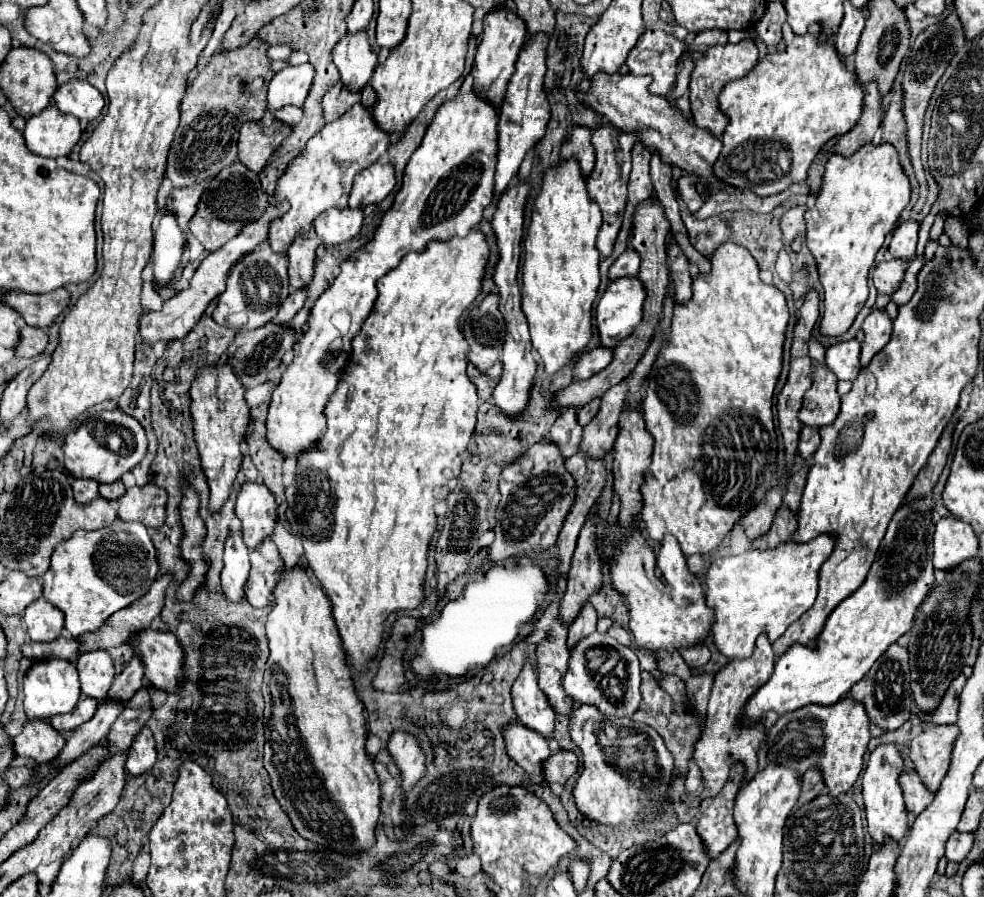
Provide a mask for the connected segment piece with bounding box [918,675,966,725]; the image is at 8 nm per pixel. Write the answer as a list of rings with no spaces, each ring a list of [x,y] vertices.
[[[958,675],[958,679],[954,679],[954,683],[950,683],[950,687],[946,689],[946,695],[942,695],[942,703],[938,703],[938,711],[934,711],[934,715],[918,713],[920,721],[926,725],[952,725],[958,715],[958,697],[962,693],[964,683],[966,677]]]

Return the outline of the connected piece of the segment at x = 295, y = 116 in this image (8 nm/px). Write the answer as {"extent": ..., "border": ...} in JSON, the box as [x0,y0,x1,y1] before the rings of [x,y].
{"extent":[274,107,302,125],"border":[[[284,107],[284,109],[280,109],[278,113],[274,113],[274,117],[278,119],[278,121],[282,121],[282,123],[292,123],[292,125],[296,125],[300,119],[302,119],[302,109],[298,109],[298,107]]]}

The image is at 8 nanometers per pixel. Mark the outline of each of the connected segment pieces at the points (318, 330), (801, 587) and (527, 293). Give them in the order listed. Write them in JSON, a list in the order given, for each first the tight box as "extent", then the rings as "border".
[{"extent":[268,91,498,457],"border":[[[472,91],[456,95],[438,111],[420,147],[406,165],[402,187],[392,207],[384,213],[374,237],[342,263],[334,283],[316,299],[310,309],[308,329],[294,345],[294,359],[282,373],[268,407],[268,443],[282,455],[298,457],[326,431],[324,405],[336,391],[342,369],[350,357],[350,343],[370,315],[378,291],[376,281],[410,251],[424,251],[430,241],[466,237],[472,225],[482,219],[484,209],[494,201],[494,171],[498,151],[498,113]]]},{"extent":[704,535,834,659],"border":[[[820,535],[808,543],[782,543],[774,549],[752,549],[736,557],[722,557],[716,559],[704,577],[706,585],[706,605],[714,609],[714,625],[712,625],[712,639],[716,649],[728,659],[746,659],[752,655],[754,641],[760,633],[766,633],[770,643],[774,643],[802,613],[806,613],[816,599],[818,591],[818,571],[822,563],[834,551],[834,537]]]},{"extent":[522,159,602,375],"border":[[[564,159],[544,171],[524,237],[522,311],[528,319],[532,347],[540,353],[550,375],[588,345],[592,337],[592,303],[600,285],[596,237],[602,213],[594,199],[590,199],[586,177],[580,173],[576,159]]]}]

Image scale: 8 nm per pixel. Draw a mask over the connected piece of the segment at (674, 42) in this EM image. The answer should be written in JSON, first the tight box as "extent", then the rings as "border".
{"extent":[626,29,686,95],"border":[[[648,29],[628,53],[626,65],[630,75],[652,75],[650,93],[666,95],[674,87],[678,59],[686,43],[664,31]]]}

